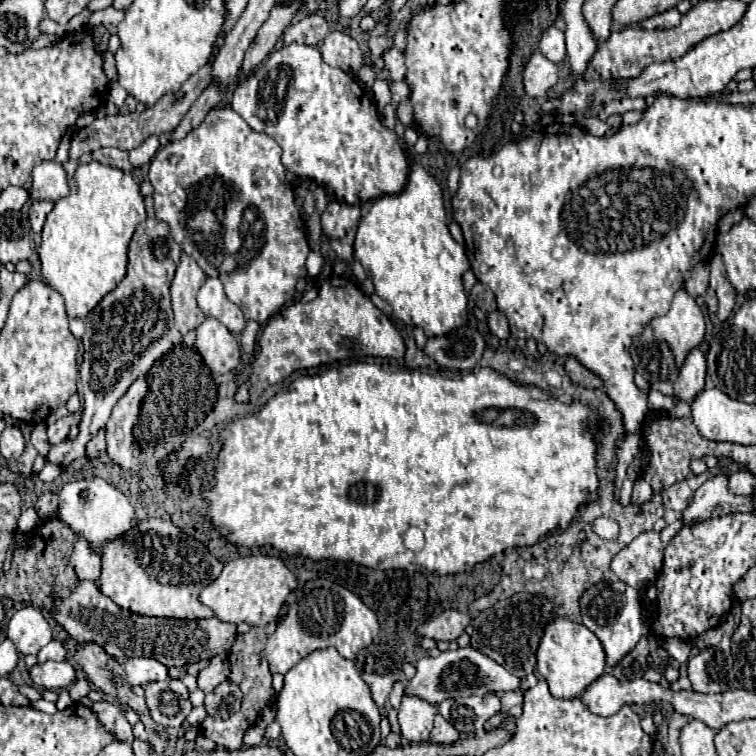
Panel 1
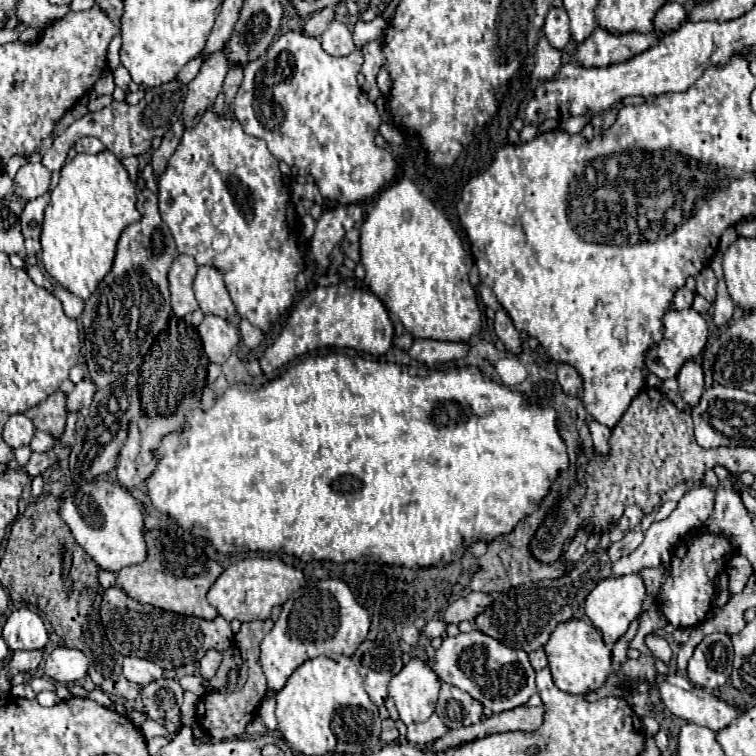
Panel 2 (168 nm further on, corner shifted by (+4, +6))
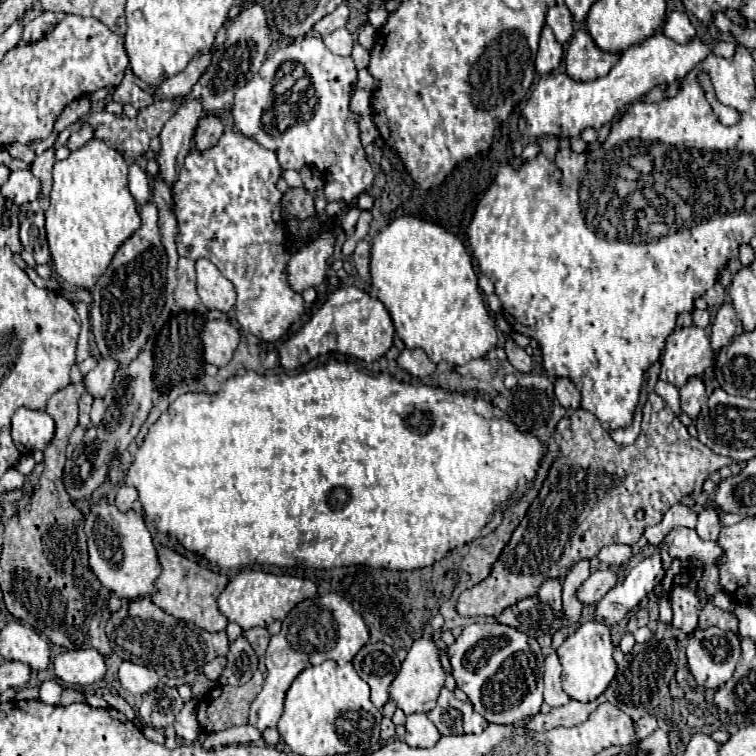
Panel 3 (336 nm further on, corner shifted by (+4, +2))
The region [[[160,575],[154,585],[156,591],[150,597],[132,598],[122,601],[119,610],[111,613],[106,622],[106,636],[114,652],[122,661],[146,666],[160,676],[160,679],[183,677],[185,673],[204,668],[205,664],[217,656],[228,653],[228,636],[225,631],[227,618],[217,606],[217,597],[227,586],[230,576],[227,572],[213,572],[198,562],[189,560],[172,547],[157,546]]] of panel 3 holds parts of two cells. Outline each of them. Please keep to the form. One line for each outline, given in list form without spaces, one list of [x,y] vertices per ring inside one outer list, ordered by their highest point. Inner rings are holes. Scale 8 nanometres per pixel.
[[[157,546],[156,551],[160,575],[154,582],[156,591],[150,595],[151,602],[170,616],[192,622],[209,633],[225,631],[228,621],[218,610],[217,597],[227,586],[230,580],[229,574],[225,571],[223,573],[213,572],[198,562],[177,553],[172,547]]]
[[[150,597],[122,601],[119,610],[112,612],[106,622],[106,636],[112,652],[122,661],[155,670],[162,681],[165,677],[183,677],[185,673],[204,668],[217,656],[226,656],[229,643],[226,631],[209,633],[192,622],[178,620],[153,604]]]

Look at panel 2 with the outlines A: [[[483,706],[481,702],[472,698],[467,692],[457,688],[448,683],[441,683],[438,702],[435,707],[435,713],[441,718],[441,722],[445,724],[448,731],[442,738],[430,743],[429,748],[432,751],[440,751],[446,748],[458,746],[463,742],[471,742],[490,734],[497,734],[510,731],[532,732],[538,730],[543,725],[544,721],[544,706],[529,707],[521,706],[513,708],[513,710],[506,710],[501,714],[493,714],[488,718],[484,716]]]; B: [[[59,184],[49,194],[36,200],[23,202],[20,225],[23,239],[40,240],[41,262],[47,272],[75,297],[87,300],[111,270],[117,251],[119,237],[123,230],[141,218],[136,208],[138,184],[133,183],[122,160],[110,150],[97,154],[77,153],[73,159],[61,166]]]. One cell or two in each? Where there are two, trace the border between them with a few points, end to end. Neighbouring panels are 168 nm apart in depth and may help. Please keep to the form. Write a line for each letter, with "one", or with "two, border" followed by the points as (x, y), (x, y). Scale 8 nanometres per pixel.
A: two, border (484, 717), (470, 725), (448, 731)
B: two, border (49, 194), (48, 203), (43, 210), (39, 239)

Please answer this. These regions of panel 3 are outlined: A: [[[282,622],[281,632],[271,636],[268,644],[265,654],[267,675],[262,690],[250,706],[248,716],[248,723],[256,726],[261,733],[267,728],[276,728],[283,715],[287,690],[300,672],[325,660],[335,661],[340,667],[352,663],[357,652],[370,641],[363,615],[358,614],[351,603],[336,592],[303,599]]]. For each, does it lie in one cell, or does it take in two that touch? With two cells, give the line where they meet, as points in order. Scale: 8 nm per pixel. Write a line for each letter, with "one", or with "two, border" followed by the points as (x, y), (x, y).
A: one

